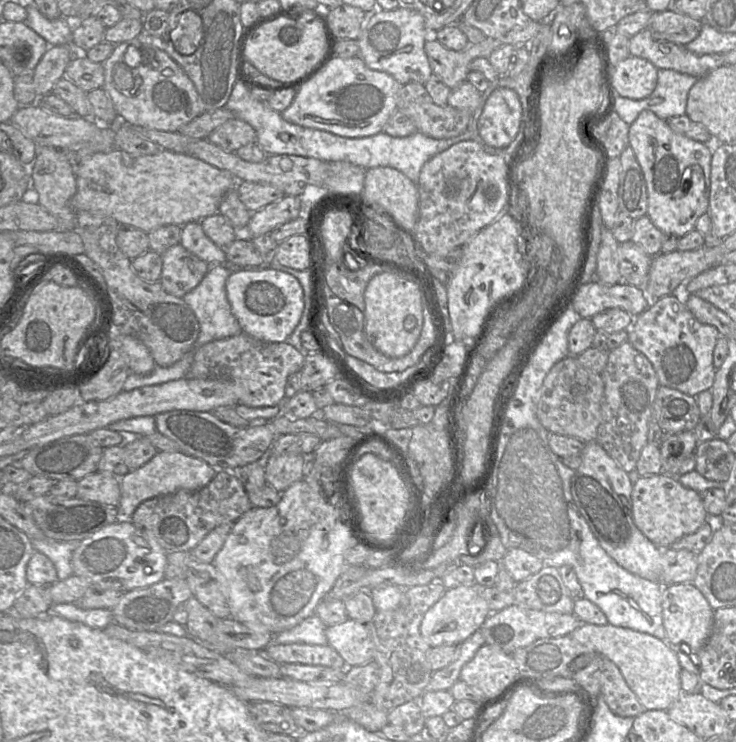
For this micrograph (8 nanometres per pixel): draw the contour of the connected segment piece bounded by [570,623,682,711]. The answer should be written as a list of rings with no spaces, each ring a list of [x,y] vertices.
[[[582,623],[570,636],[609,658],[619,668],[627,685],[646,710],[665,710],[682,695],[682,671],[676,652],[664,640],[647,633],[611,624]]]

